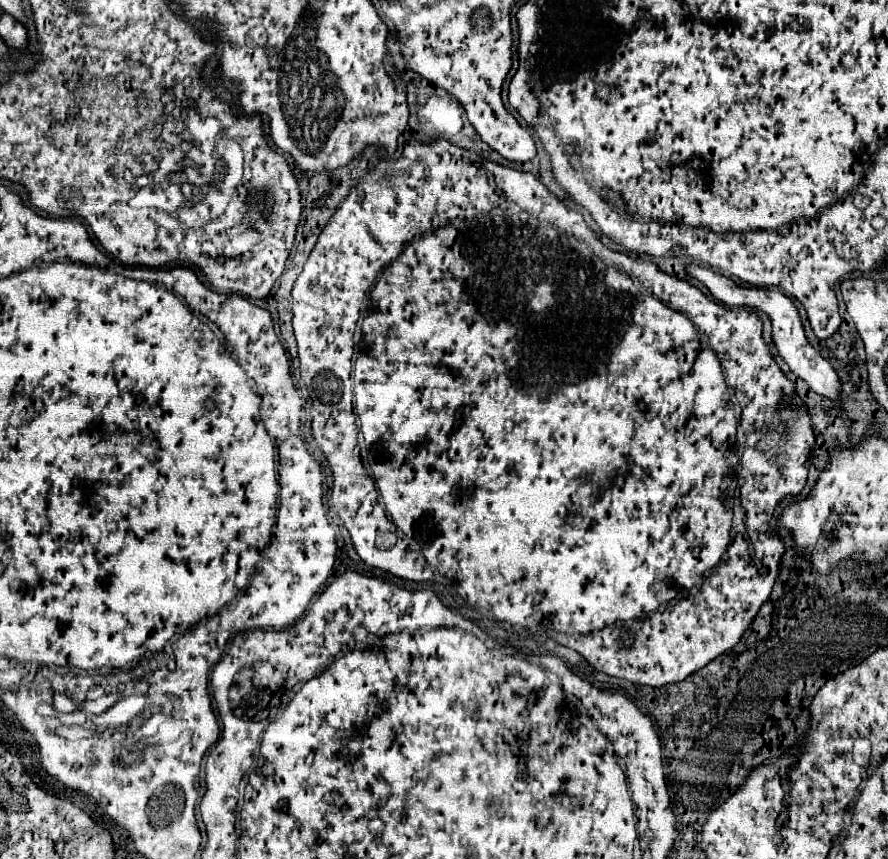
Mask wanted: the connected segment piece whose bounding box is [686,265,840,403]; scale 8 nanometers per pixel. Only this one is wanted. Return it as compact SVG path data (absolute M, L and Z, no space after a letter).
M688 265L686 271L696 277L698 281L702 281L704 285L708 285L710 293L726 303L728 307L748 307L748 309L754 309L754 311L760 311L760 313L766 313L772 321L772 341L778 349L778 355L784 359L784 363L790 367L790 371L800 377L802 381L808 383L808 387L828 399L834 399L838 403L838 395L840 395L840 379L836 375L836 371L832 369L832 365L820 357L820 353L808 343L806 335L804 335L804 329L802 329L802 321L800 321L800 315L798 315L798 309L796 305L792 303L790 297L786 297L784 293L780 293L778 289L760 289L760 287L744 287L744 285L736 285L730 277L718 273L718 271L712 271L712 269L706 269L706 267L698 267L698 265Z

